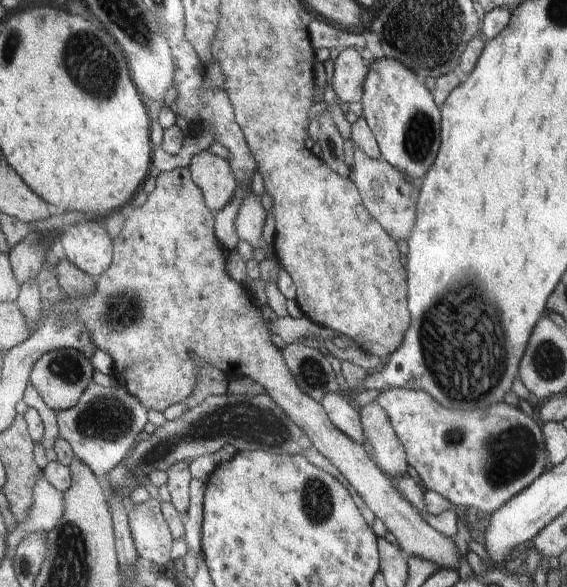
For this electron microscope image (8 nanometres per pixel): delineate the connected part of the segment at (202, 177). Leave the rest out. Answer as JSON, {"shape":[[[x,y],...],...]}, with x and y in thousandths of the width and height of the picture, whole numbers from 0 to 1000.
{"shape":[[[360,256],[342,264],[332,288],[372,358],[388,359],[411,342],[422,313],[402,273]]]}

